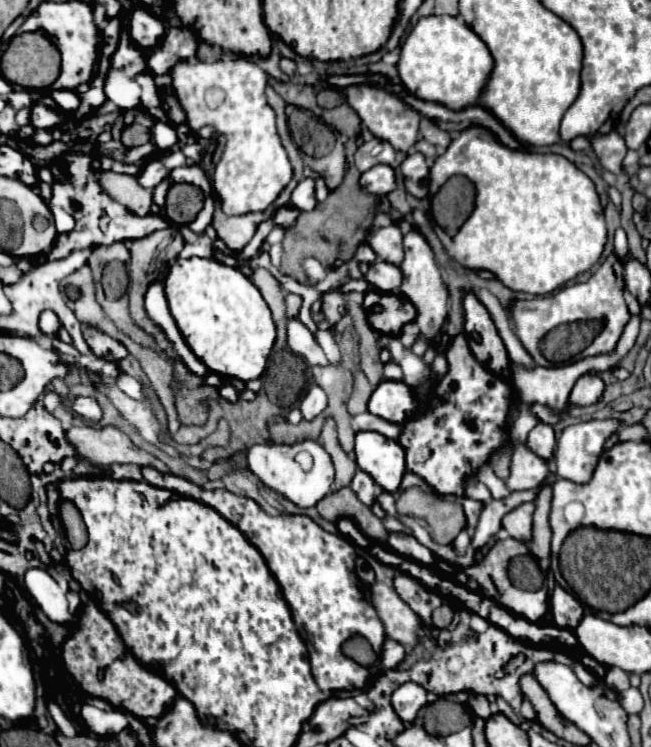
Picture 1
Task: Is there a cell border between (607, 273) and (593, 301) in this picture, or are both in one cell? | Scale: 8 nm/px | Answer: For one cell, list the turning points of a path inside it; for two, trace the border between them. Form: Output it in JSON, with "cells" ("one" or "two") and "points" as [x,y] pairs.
{"cells":"one","points":[[604,291]]}

